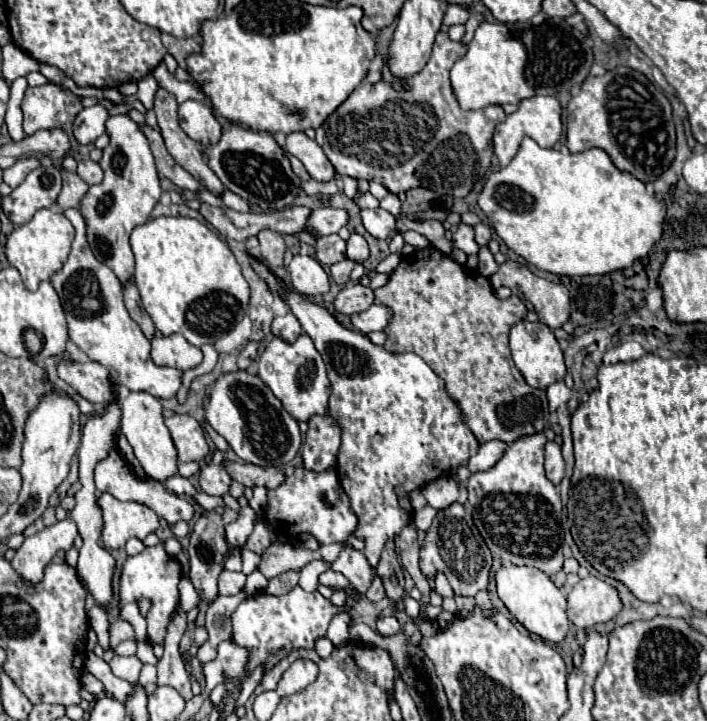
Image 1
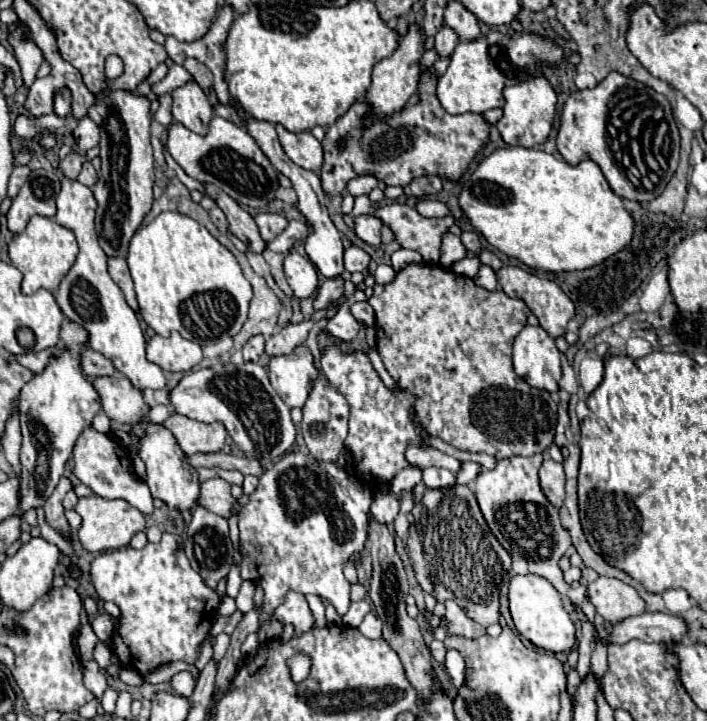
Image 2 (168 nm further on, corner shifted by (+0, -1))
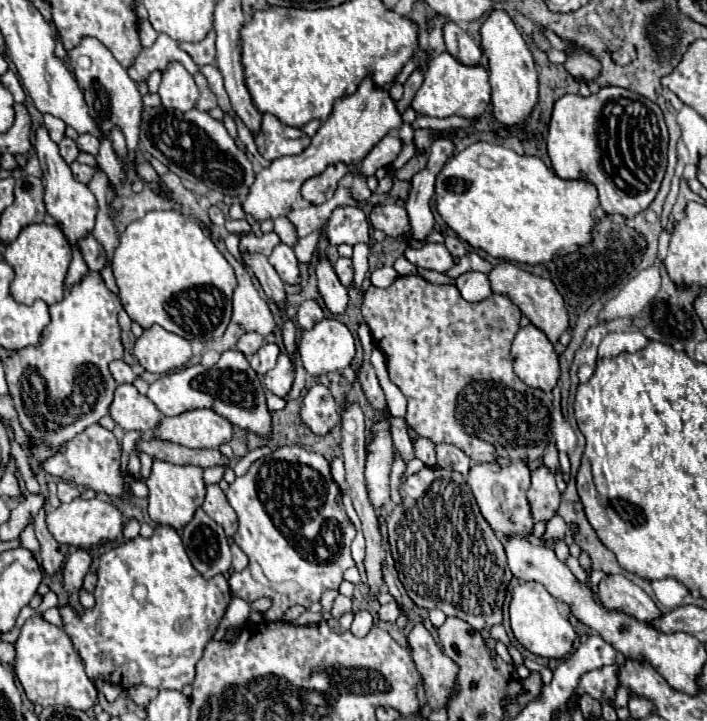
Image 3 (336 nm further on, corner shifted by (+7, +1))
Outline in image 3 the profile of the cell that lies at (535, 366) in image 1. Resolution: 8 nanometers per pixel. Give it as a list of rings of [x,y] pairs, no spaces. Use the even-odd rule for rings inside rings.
[[[528,324],[518,330],[512,342],[512,358],[516,376],[544,392],[550,392],[560,376],[558,354],[542,330]]]

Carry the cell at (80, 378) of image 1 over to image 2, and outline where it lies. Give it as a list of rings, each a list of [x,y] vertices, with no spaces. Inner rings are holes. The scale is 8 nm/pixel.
[[[117,372],[113,378],[95,378],[93,382],[97,382],[97,390],[101,390],[101,404],[111,420],[133,426],[147,418],[149,404],[127,376]]]

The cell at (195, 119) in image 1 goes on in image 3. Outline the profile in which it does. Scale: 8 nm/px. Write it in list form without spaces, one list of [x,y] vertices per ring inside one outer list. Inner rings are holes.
[[[178,62],[166,66],[158,94],[162,98],[164,108],[174,108],[180,112],[192,110],[198,102],[198,96],[200,96],[194,78]]]

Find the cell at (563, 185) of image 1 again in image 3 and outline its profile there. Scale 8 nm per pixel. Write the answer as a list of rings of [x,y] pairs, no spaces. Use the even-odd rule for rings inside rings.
[[[476,142],[456,156],[452,156],[436,178],[436,208],[444,222],[470,246],[482,248],[496,258],[520,264],[544,264],[558,256],[576,252],[582,244],[590,244],[590,232],[598,218],[594,210],[600,208],[598,192],[586,178],[564,180],[550,170],[538,156],[520,156],[514,150]]]

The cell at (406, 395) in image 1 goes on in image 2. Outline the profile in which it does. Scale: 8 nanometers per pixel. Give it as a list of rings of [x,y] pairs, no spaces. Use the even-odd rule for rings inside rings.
[[[327,348],[321,354],[321,370],[351,406],[349,436],[345,440],[345,446],[353,454],[353,462],[349,464],[347,472],[365,484],[369,484],[365,478],[367,474],[373,476],[373,484],[391,480],[399,470],[409,466],[409,462],[405,460],[407,442],[413,440],[417,444],[423,444],[421,434],[425,430],[417,420],[409,418],[411,414],[415,414],[413,396],[401,388],[389,390],[363,352],[343,354],[337,348]]]

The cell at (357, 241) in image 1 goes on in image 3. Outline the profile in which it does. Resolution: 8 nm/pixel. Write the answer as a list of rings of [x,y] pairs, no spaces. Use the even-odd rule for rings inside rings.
[[[338,258],[338,262],[334,264],[334,270],[340,278],[340,282],[350,288],[352,286],[352,260],[350,258]]]

